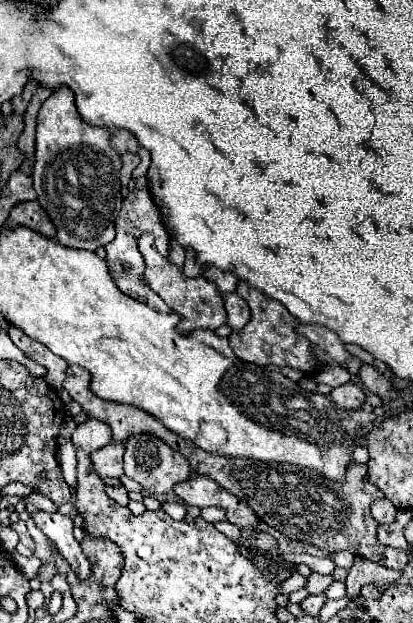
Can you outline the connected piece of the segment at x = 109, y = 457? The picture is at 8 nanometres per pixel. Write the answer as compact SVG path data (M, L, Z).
M111 442L101 450L95 450L91 454L93 466L101 478L121 478L123 472L123 444Z

